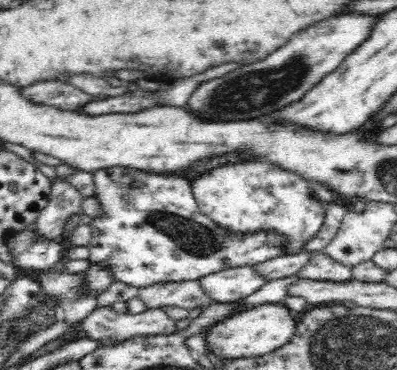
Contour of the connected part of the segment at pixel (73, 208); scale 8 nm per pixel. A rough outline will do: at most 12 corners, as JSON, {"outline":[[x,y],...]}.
{"outline":[[52,180],[35,232],[59,238],[72,216],[86,219],[87,197],[67,180]]}

